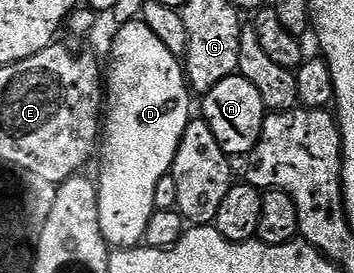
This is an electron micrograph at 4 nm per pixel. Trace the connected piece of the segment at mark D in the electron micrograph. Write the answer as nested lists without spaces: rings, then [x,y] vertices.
[[[141,20],[123,23],[116,30],[104,71],[106,96],[102,106],[102,144],[98,149],[100,178],[94,181],[100,236],[113,250],[135,249],[143,242],[146,223],[150,223],[150,215],[157,210],[158,179],[169,176],[180,139],[194,117],[194,97],[181,60]]]

